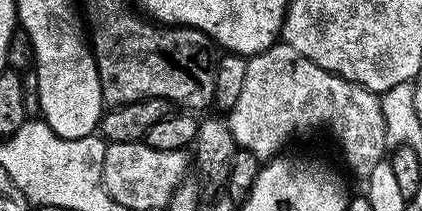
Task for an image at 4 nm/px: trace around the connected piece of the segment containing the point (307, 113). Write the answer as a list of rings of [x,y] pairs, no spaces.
[[[277,41],[269,49],[247,59],[242,90],[237,102],[227,113],[225,126],[236,146],[244,152],[255,154],[260,161],[269,161],[278,156],[279,149],[295,132],[307,133],[327,129],[339,143],[348,167],[360,179],[366,179],[373,173],[377,164],[384,162],[388,150],[389,126],[382,111],[380,96],[367,87],[359,86],[355,82],[341,78],[340,75],[321,69],[315,62],[309,61],[307,57],[297,52],[297,49],[282,41]]]

